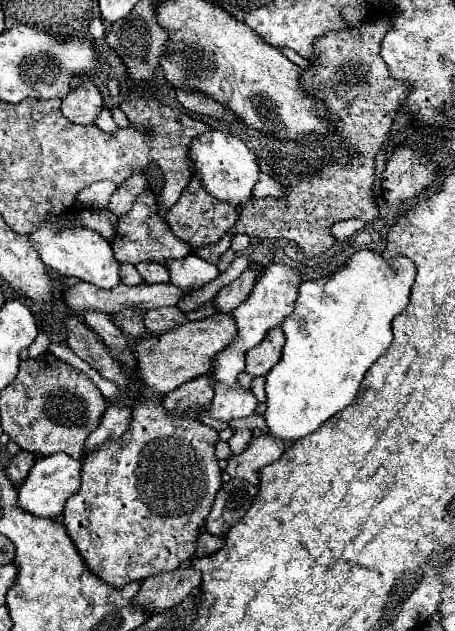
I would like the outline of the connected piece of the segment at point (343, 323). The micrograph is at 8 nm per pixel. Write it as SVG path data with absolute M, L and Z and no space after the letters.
M364 248L352 254L348 262L326 278L312 282L302 282L296 298L294 312L282 322L282 332L286 334L286 344L282 350L282 360L266 374L266 422L268 432L284 442L294 442L302 436L314 432L322 422L326 422L336 412L344 410L356 396L358 386L366 370L382 356L392 344L392 320L402 314L410 300L410 288L416 278L416 266L406 256L394 256L392 264L372 250Z

